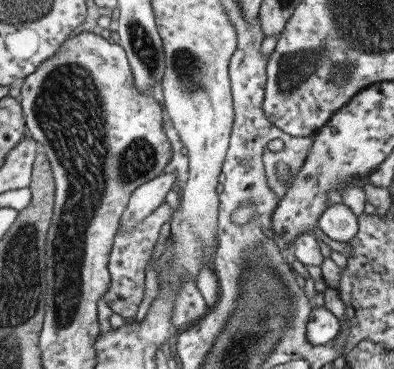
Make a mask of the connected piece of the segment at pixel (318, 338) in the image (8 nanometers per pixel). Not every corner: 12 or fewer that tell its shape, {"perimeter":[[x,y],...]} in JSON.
{"perimeter":[[320,306],[311,309],[307,340],[329,345],[341,329],[338,317]]}

